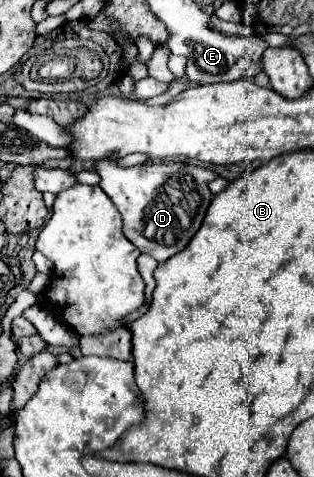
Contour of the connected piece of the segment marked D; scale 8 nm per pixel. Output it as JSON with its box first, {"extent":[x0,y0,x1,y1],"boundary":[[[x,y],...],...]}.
{"extent":[94,155,218,261],"boundary":[[[116,155],[94,163],[100,175],[100,187],[122,215],[122,231],[140,253],[152,255],[156,261],[166,261],[182,251],[192,235],[200,229],[210,207],[212,193],[208,183],[218,175],[212,169],[192,163],[146,163],[134,167],[120,167]]]}

